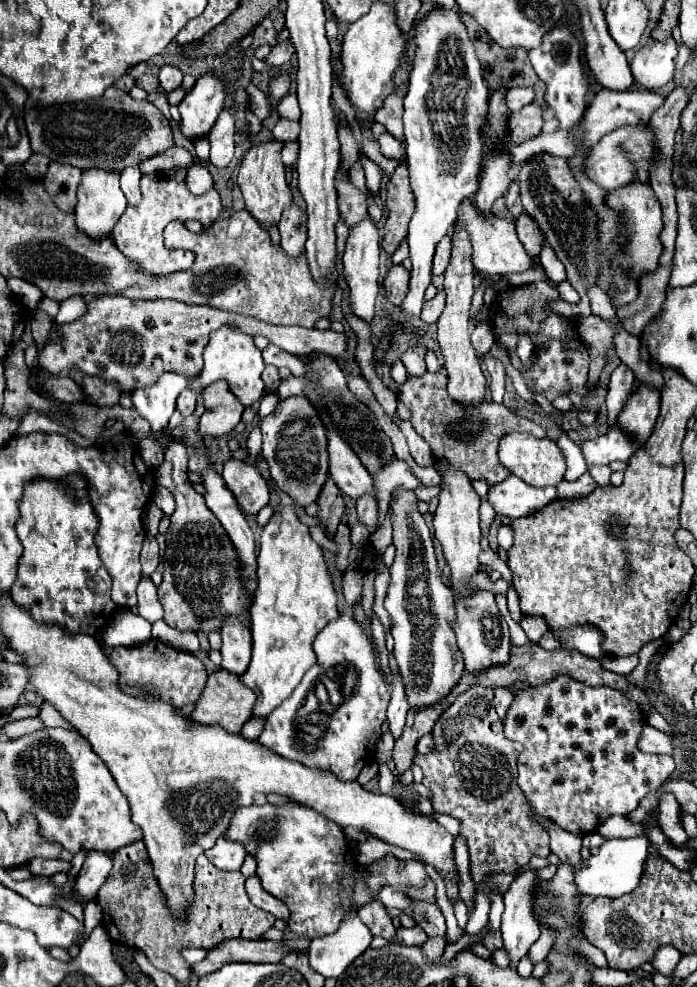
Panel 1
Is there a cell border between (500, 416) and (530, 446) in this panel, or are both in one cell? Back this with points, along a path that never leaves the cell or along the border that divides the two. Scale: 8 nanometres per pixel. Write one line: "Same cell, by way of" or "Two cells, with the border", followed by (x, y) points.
Two cells, with the border (512, 475), (511, 471), (506, 469), (505, 465), (501, 464), (498, 458), (497, 449), (502, 435), (518, 432), (530, 434), (540, 439), (547, 437)

